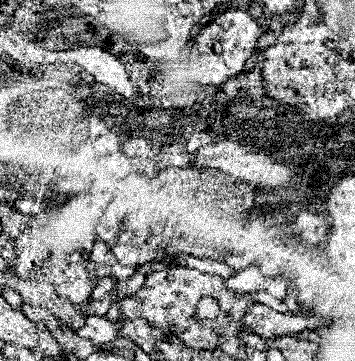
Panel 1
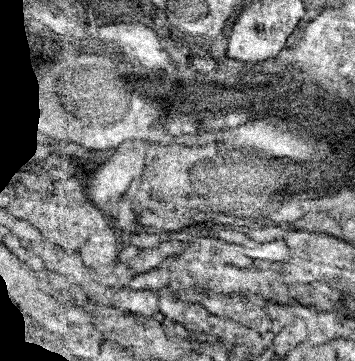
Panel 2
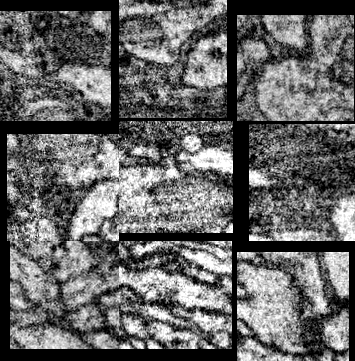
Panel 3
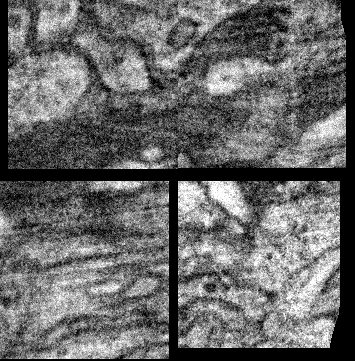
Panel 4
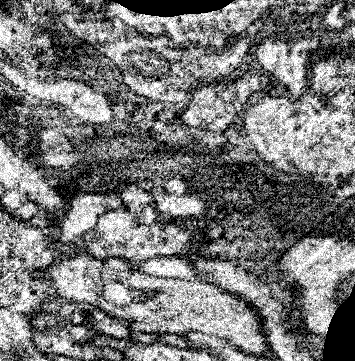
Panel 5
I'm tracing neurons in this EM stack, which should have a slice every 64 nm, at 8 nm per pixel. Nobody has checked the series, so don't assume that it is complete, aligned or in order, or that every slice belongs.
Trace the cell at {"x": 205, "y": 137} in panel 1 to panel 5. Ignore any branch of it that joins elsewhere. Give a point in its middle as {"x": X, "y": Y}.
{"x": 176, "y": 185}

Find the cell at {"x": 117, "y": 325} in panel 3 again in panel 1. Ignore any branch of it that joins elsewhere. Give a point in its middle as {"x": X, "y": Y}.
{"x": 100, "y": 330}

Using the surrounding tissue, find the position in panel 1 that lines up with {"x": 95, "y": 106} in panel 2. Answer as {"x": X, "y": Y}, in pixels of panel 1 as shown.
{"x": 52, "y": 135}

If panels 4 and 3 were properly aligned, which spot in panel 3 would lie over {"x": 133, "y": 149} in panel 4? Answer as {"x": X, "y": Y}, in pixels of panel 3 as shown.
{"x": 205, "y": 140}

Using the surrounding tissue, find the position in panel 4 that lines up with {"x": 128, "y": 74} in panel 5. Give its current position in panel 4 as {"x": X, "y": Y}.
{"x": 193, "y": 45}

